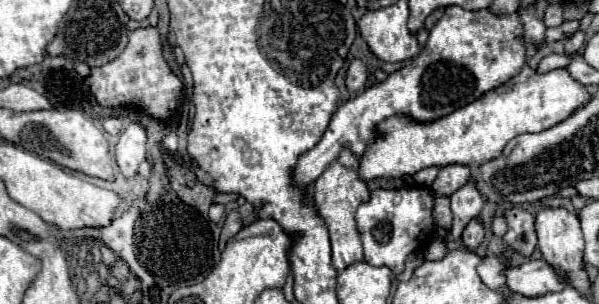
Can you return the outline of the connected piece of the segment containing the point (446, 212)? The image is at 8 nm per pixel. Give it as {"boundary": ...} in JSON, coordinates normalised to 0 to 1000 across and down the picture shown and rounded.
{"boundary":[[[726,648],[723,707],[728,747],[748,753],[755,740],[750,648]]]}

